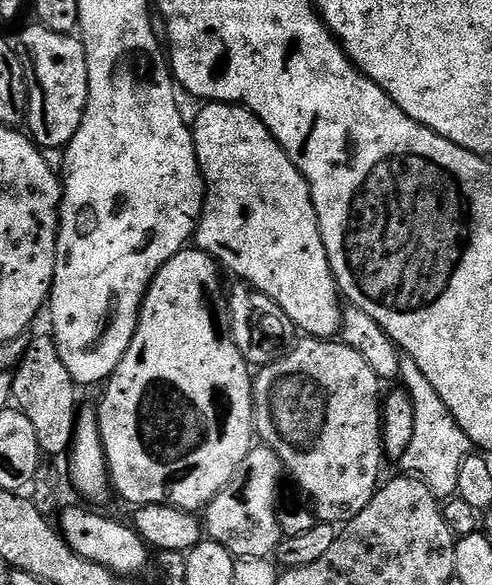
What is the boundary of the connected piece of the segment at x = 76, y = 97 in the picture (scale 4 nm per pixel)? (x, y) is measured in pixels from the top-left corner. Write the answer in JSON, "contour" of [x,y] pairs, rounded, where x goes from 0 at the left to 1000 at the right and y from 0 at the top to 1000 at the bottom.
{"contour":[[[79,43],[63,44],[43,56],[43,75],[39,74],[45,87],[49,79],[49,125],[57,137],[53,224],[65,243],[83,255],[130,255],[150,234],[150,227],[159,227],[159,214],[167,214],[167,200],[179,178],[179,120],[171,77],[152,58],[120,60]]]}

